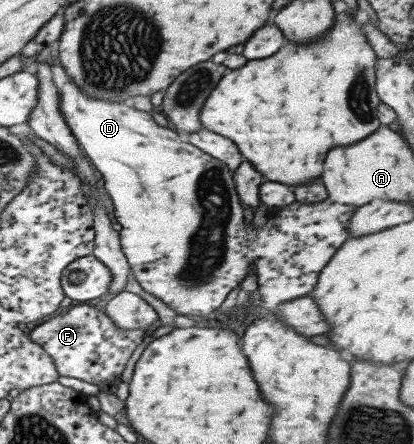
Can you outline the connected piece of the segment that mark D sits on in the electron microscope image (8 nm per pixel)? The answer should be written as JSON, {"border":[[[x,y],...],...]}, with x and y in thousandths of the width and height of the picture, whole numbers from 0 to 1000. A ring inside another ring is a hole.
{"border":[[[140,158],[130,189],[145,255],[203,351],[249,394],[254,428],[275,459],[278,491],[297,511],[287,523],[290,552],[316,613],[350,658],[399,680],[428,707],[500,712],[529,696],[548,662],[580,644],[609,601],[626,640],[618,667],[633,676],[635,694],[667,703],[686,680],[746,667],[775,608],[843,536],[843,495],[857,464],[804,455],[802,446],[763,457],[705,455],[674,473],[669,484],[652,477],[647,509],[621,518],[611,502],[592,502],[565,390],[541,365],[457,324],[428,295],[386,284],[357,252],[300,230],[220,216],[210,221],[171,173]]]}

